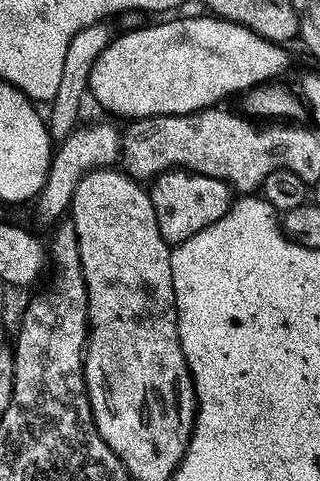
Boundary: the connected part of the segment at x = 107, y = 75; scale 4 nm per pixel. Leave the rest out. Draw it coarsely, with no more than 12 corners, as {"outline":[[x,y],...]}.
{"outline":[[219,16],[121,31],[88,91],[190,115],[280,78],[288,48]]}

